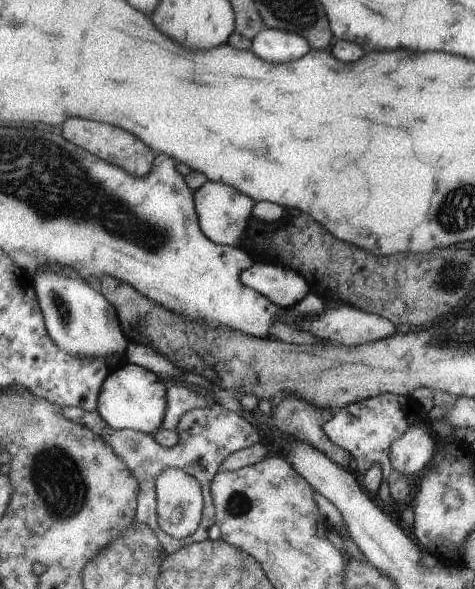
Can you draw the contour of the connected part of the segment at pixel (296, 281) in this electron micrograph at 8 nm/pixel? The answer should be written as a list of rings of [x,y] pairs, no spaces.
[[[256,263],[241,272],[245,286],[282,308],[292,307],[310,292],[309,284],[296,270],[275,263]]]

